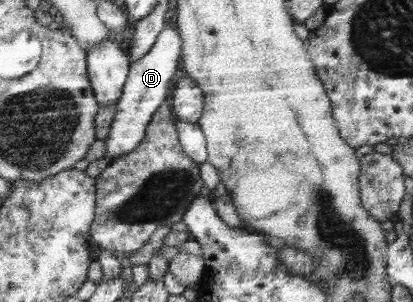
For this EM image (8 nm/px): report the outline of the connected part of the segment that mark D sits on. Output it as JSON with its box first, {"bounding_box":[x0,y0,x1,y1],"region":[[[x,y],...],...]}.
{"bounding_box":[104,20,183,163],"region":[[[175,20],[159,34],[154,46],[138,62],[131,64],[128,80],[117,102],[117,113],[109,139],[106,141],[104,158],[110,163],[115,158],[135,149],[146,138],[149,124],[158,109],[169,97],[172,82],[181,73],[183,40]]]}

